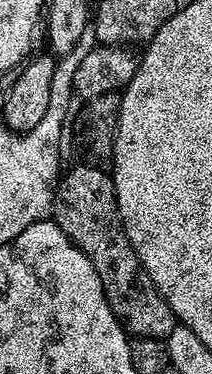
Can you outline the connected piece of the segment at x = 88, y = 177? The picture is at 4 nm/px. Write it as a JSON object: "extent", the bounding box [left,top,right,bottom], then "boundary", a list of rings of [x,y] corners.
{"extent":[50,164,177,339],"boundary":[[[83,164],[73,165],[73,170],[63,175],[56,183],[56,194],[52,198],[52,208],[50,211],[51,221],[66,232],[66,236],[77,246],[94,264],[98,276],[104,285],[106,300],[114,312],[114,316],[120,321],[129,335],[137,338],[158,338],[167,339],[168,333],[177,326],[176,313],[166,304],[166,300],[154,288],[150,276],[144,267],[140,265],[138,256],[126,236],[124,226],[120,223],[120,213],[116,203],[116,189],[112,183],[112,175],[107,169],[98,166],[85,166]]]}

